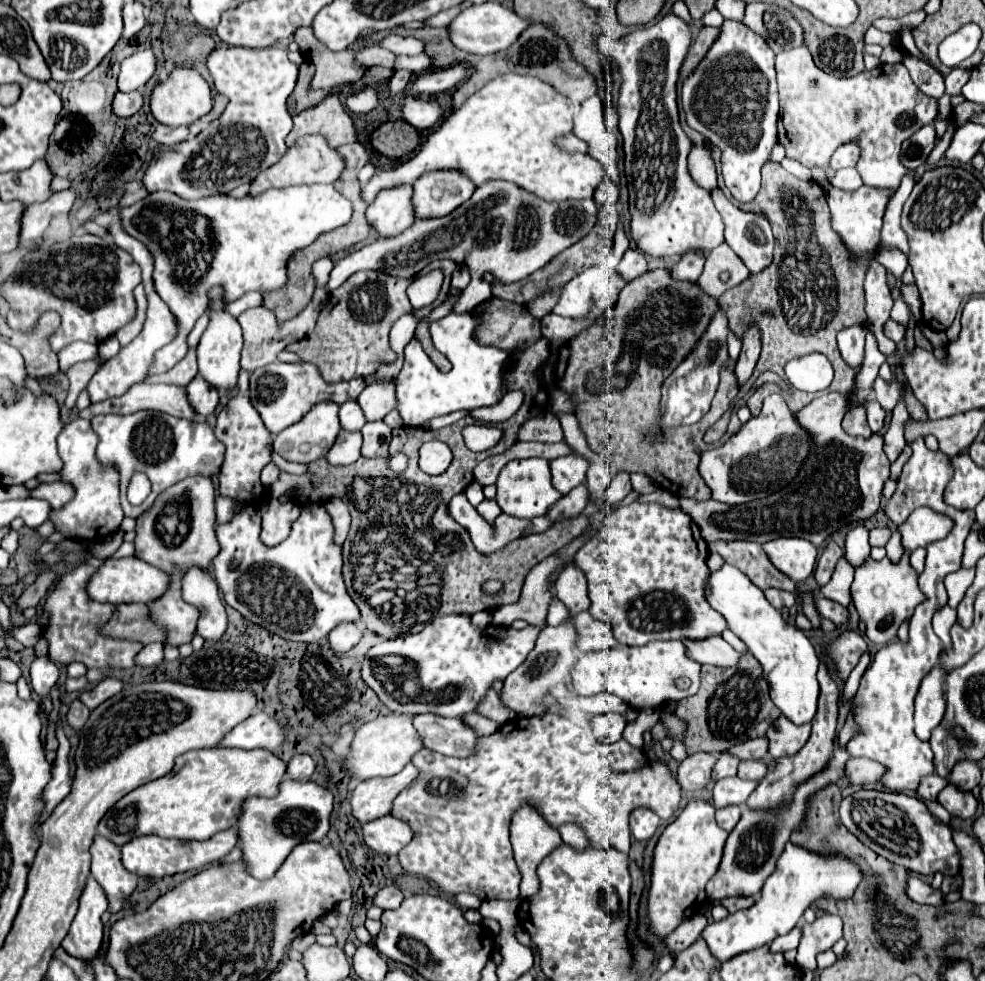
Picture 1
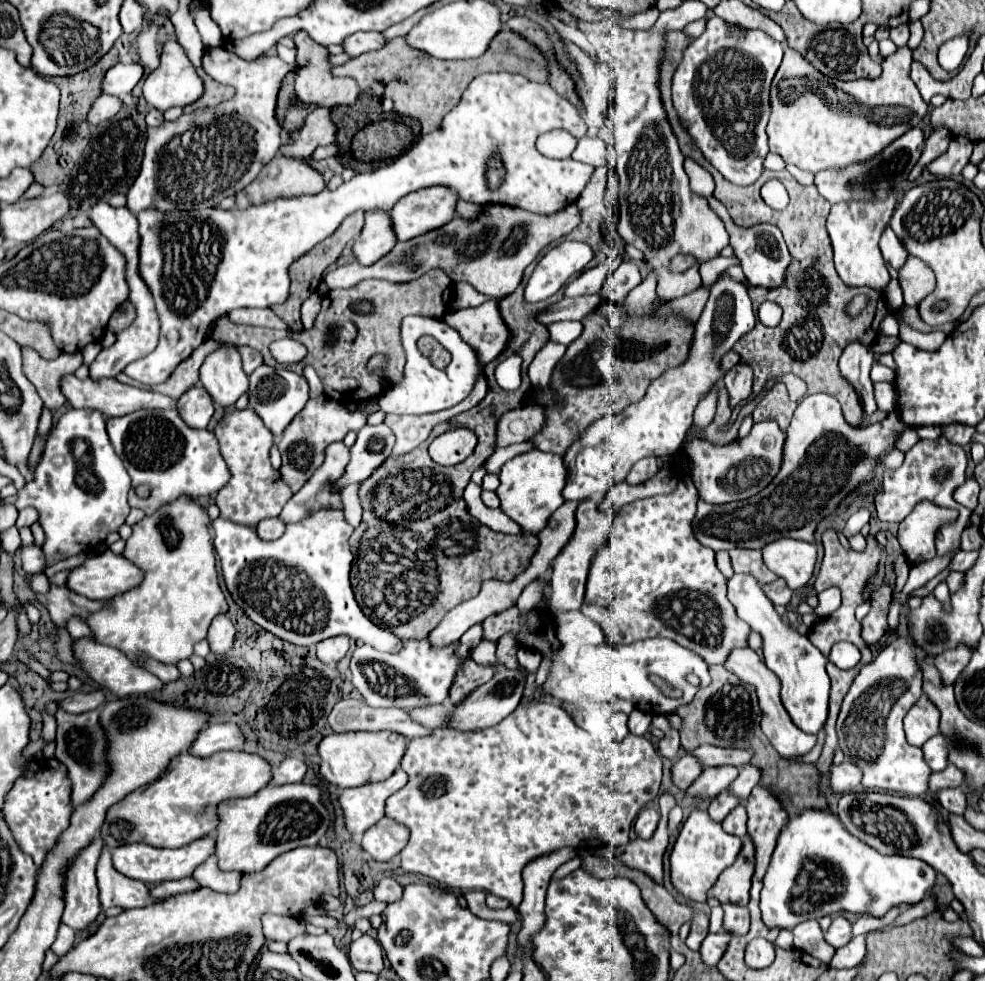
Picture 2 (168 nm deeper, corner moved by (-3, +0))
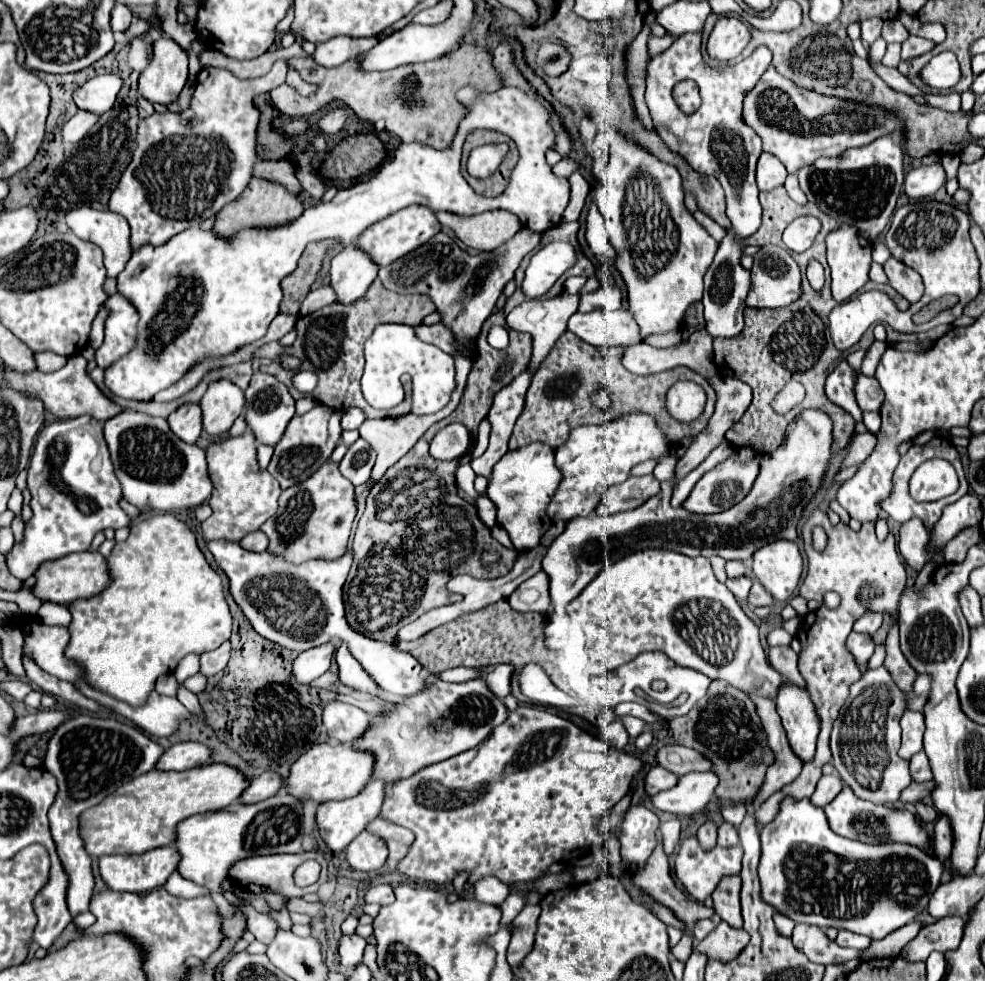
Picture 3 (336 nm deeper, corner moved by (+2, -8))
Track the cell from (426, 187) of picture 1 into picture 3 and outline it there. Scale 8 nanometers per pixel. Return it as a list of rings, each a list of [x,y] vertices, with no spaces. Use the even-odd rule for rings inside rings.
[[[410,205],[410,207],[404,207],[400,211],[396,211],[394,215],[388,215],[386,219],[374,223],[372,227],[368,227],[368,231],[364,231],[356,245],[360,245],[362,249],[366,249],[366,253],[370,253],[370,257],[380,265],[388,265],[396,259],[400,259],[402,255],[414,251],[416,247],[420,247],[422,243],[430,241],[436,233],[440,233],[440,223],[434,215],[434,211],[422,207],[422,205]]]

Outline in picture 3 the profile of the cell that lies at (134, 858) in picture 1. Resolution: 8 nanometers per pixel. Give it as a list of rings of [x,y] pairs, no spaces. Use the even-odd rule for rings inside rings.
[[[174,845],[158,847],[142,855],[108,855],[108,857],[100,857],[100,875],[112,891],[148,893],[162,887],[168,881],[172,871],[178,869],[180,859],[182,857],[178,855],[178,849]]]

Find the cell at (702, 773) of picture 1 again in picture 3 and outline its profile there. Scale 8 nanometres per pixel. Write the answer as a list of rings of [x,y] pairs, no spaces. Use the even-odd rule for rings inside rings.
[[[654,767],[646,775],[646,793],[648,795],[656,795],[658,791],[666,791],[674,785],[678,785],[678,775],[666,771],[664,767]]]

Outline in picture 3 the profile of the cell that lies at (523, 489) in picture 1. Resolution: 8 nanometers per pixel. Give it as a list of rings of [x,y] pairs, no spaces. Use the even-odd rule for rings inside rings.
[[[532,443],[518,451],[508,451],[496,465],[488,485],[488,497],[498,507],[498,525],[504,527],[518,551],[534,549],[548,531],[552,519],[546,509],[562,481],[562,471],[554,463],[554,449],[544,443]]]

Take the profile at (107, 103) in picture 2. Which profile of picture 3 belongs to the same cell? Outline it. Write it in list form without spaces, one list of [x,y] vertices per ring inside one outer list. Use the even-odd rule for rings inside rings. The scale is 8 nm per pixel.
[[[78,111],[66,125],[64,125],[64,141],[76,143],[86,135],[86,131],[92,129],[92,125],[98,121],[98,115],[90,111]]]

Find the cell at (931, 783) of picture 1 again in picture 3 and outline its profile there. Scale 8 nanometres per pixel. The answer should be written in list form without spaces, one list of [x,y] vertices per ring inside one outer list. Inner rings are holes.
[[[940,815],[934,827],[934,837],[932,837],[932,847],[934,847],[934,855],[942,861],[946,861],[946,857],[950,855],[954,845],[954,833],[952,833],[952,825],[950,819],[946,815]]]

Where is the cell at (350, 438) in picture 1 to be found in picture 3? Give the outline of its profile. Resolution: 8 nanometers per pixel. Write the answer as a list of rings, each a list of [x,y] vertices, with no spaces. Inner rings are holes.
[[[328,459],[304,483],[282,491],[276,515],[272,515],[260,529],[270,539],[268,549],[276,555],[282,555],[284,559],[290,559],[290,563],[304,563],[310,559],[336,559],[346,549],[354,517],[354,485],[342,477],[338,463]]]

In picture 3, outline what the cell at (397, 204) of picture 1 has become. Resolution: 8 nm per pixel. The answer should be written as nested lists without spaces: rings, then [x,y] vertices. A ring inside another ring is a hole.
[[[352,243],[346,245],[334,259],[332,259],[332,269],[330,269],[330,283],[338,293],[338,301],[342,303],[352,303],[358,301],[370,283],[376,279],[378,265],[370,255],[354,247]]]

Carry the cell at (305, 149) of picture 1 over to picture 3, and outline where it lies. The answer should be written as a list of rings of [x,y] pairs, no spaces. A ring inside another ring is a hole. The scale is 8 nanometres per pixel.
[[[252,177],[248,187],[242,191],[242,195],[236,201],[228,203],[218,213],[216,223],[214,223],[214,231],[218,235],[234,235],[234,231],[240,231],[242,227],[276,227],[276,225],[294,221],[296,215],[302,215],[302,211],[304,211],[304,205],[302,205],[300,195],[286,191],[286,187],[282,187],[276,181]]]

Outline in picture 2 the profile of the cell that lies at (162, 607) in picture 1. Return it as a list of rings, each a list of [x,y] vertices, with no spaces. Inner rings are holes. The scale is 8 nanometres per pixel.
[[[181,497],[175,503],[163,505],[157,513],[147,515],[137,525],[133,525],[133,533],[127,539],[123,557],[127,557],[143,571],[143,583],[139,587],[133,587],[131,591],[125,591],[123,595],[117,595],[115,599],[109,599],[101,611],[95,611],[85,619],[97,643],[123,651],[127,659],[131,659],[141,669],[145,667],[147,659],[175,665],[181,659],[191,657],[193,645],[205,639],[211,621],[219,613],[227,613],[227,601],[217,581],[215,553],[207,523],[209,517],[205,509],[189,497]]]

